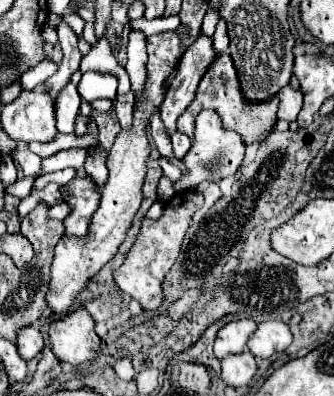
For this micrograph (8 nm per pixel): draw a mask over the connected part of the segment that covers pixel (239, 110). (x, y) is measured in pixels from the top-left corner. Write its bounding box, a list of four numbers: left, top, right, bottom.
[177,54,279,146]

